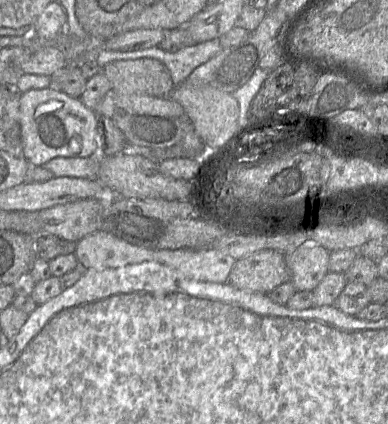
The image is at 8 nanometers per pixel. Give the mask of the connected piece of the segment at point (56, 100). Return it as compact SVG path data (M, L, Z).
M53 88L29 90L20 94L19 123L25 159L30 166L42 166L56 157L98 156L99 115L73 98Z

